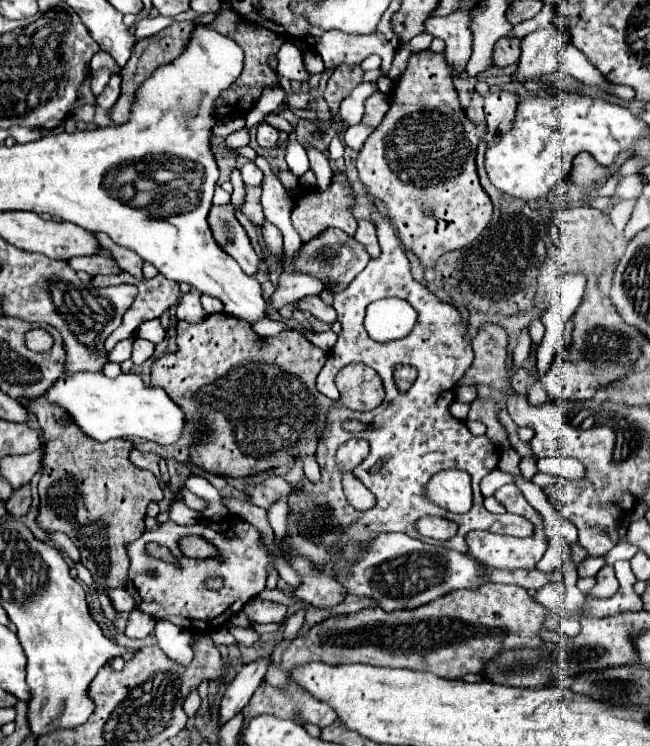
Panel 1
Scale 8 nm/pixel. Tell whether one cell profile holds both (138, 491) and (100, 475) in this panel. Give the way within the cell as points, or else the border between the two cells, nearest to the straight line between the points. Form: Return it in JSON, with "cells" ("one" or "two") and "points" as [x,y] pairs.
{"cells":"one","points":[[130,485]]}

